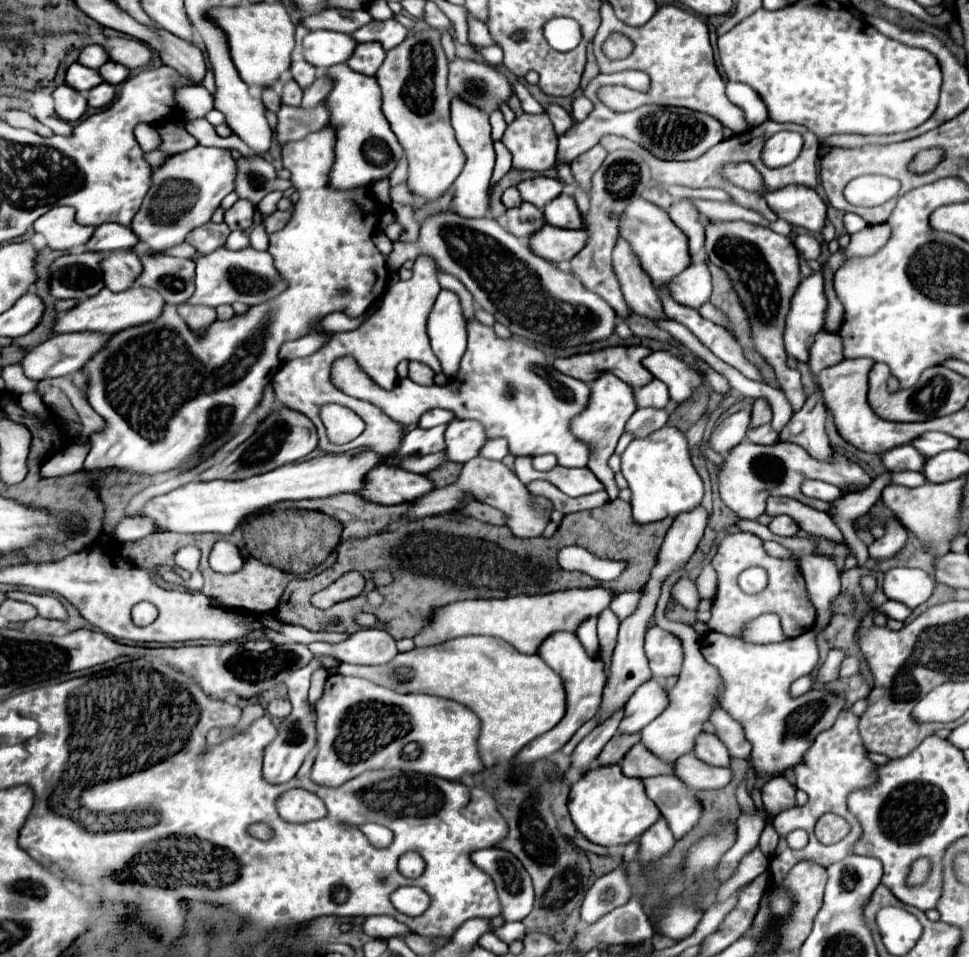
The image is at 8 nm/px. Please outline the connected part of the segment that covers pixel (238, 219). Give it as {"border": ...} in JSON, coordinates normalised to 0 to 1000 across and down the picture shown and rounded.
{"border":[[[246,208],[231,225],[231,231],[237,239],[254,241],[262,235],[262,214],[254,208]]]}

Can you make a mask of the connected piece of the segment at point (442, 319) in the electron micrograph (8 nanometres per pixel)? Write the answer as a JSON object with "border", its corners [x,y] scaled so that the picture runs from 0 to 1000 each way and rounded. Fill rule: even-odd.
{"border":[[[454,304],[442,331],[442,352],[448,371],[456,379],[458,392],[462,396],[469,394],[481,367],[481,333],[477,331],[475,312],[469,304]]]}

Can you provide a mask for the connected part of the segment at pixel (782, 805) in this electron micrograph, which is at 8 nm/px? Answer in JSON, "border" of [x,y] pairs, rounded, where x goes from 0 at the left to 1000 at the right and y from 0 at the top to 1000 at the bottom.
{"border":[[[809,810],[793,814],[784,825],[788,843],[797,852],[819,843],[821,822],[817,818],[813,818],[813,814]]]}

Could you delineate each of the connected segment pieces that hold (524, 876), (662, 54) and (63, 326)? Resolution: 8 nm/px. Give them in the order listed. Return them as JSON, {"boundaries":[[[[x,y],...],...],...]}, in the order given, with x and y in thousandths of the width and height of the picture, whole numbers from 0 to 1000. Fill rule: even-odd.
{"boundaries":[[[[512,885],[489,889],[487,900],[510,918],[518,958],[522,962],[539,962],[551,946],[549,921],[539,902],[528,891]]],[[[627,1],[621,3],[619,14],[621,14],[621,26],[611,43],[618,71],[657,72],[667,74],[673,83],[669,97],[658,97],[644,91],[619,91],[617,99],[619,99],[619,106],[623,106],[623,110],[627,110],[632,116],[652,116],[660,110],[708,112],[708,114],[727,116],[739,122],[747,133],[753,133],[757,139],[766,139],[772,135],[764,112],[753,108],[753,103],[749,101],[749,87],[745,85],[737,66],[737,57],[731,41],[731,28],[722,18],[698,5],[683,5],[667,26],[650,28],[636,18]],[[632,32],[644,34],[654,43],[654,53],[646,62],[631,63],[621,55],[619,51],[621,43]]],[[[140,298],[132,304],[126,306],[116,306],[114,302],[105,302],[101,308],[83,315],[80,321],[76,321],[74,325],[70,325],[68,329],[60,331],[56,346],[58,348],[78,348],[78,346],[105,346],[105,348],[122,348],[134,342],[149,340],[151,335],[161,335],[161,331],[165,331],[165,327],[169,325],[169,310],[165,310],[165,306],[161,306],[161,302],[153,302],[147,298]]]]}

